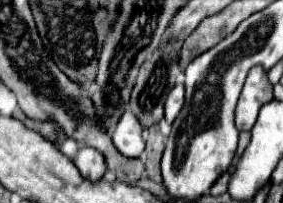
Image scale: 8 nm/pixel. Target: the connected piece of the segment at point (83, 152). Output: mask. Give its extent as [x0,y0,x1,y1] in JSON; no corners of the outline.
[73,147,107,181]

